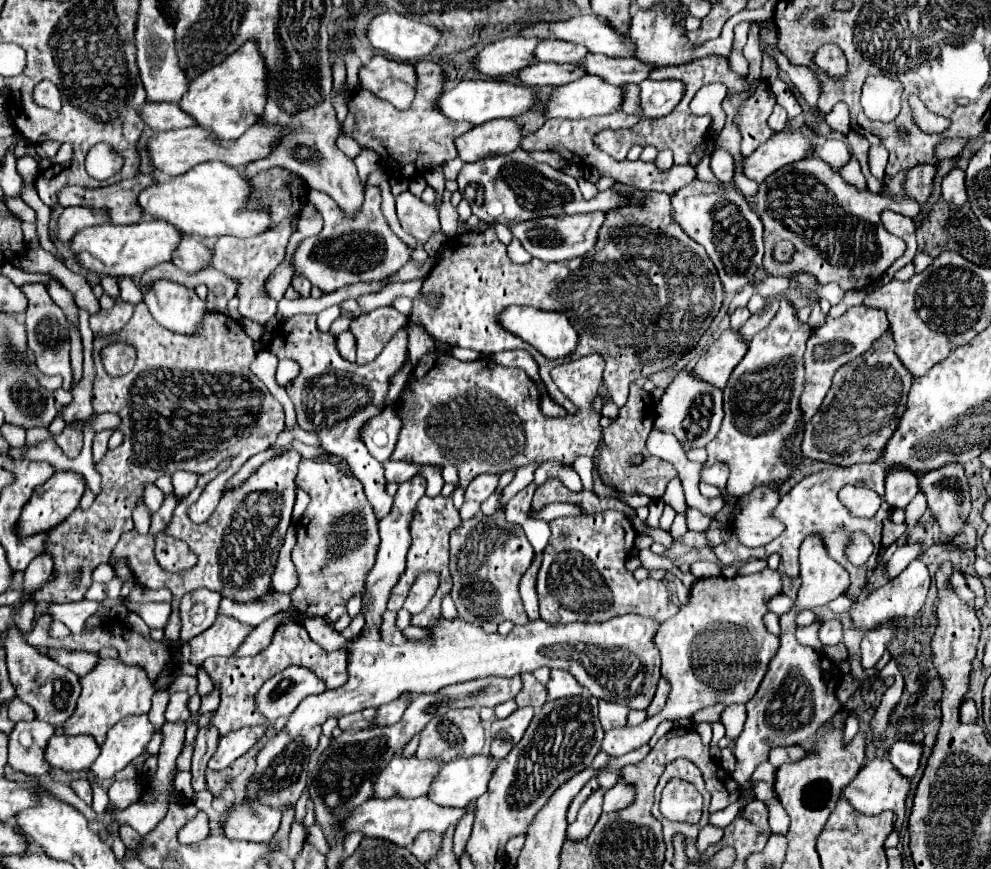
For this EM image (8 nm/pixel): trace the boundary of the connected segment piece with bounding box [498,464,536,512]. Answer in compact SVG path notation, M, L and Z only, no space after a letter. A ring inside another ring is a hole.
M536 464L532 466L524 466L524 468L518 468L516 470L516 476L514 476L514 480L502 490L502 498L500 498L500 508L498 508L498 512L504 512L504 508L506 508L506 502L514 496L514 492L516 490L522 490L522 488L526 488L532 480L534 480L534 470L536 470Z

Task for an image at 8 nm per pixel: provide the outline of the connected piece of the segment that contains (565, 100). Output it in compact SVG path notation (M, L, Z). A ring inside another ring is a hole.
M584 76L576 82L558 86L548 100L548 118L592 118L612 114L622 108L624 88L600 80L600 76Z

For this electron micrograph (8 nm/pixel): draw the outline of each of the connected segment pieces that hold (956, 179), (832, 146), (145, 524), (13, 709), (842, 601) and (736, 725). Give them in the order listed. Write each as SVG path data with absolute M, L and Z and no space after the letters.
M952 168L944 180L942 180L942 198L946 202L952 202L956 206L962 206L966 198L966 188L964 188L964 170L962 168Z
M820 138L820 144L816 144L816 152L812 152L812 156L822 158L834 170L838 170L840 166L844 166L850 160L850 152L848 152L848 146L844 142L826 140L826 138Z
M142 499L138 506L135 508L132 515L134 527L140 534L149 533L150 517L151 515Z
M14 698L12 700L12 704L8 706L8 716L10 716L10 720L12 722L22 722L22 720L34 720L36 716L34 716L34 710L28 706L28 704L24 704L20 698Z
M842 594L828 604L828 608L836 614L847 612L855 601Z
M728 706L722 716L720 722L726 726L726 738L730 738L730 748L734 748L740 732L744 730L744 722L746 722L746 708L744 706Z

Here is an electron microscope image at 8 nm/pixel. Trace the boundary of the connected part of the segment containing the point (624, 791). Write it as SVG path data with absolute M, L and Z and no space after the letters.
M618 772L618 782L614 788L606 791L603 799L603 812L616 812L622 810L634 798L634 788L622 780L622 772Z

